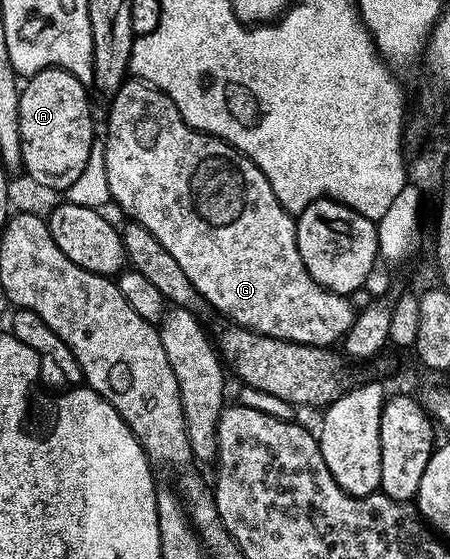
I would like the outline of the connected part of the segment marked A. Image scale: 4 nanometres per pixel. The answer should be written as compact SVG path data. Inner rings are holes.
M49 67L25 80L20 91L21 166L26 167L32 182L62 193L80 177L84 165L88 165L96 139L94 115L86 91L87 84L62 67Z

